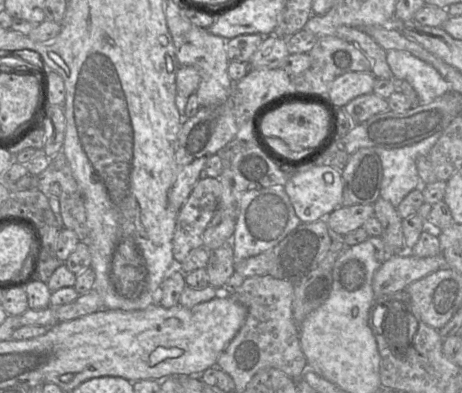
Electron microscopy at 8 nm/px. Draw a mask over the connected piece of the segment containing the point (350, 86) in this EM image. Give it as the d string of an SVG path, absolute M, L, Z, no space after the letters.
M347 72L337 77L325 97L339 109L354 98L372 93L376 77L371 72Z

